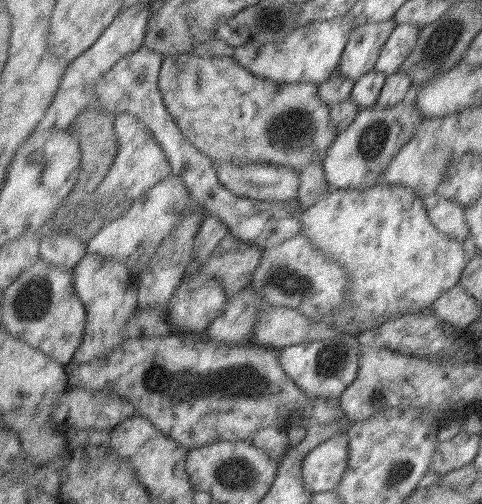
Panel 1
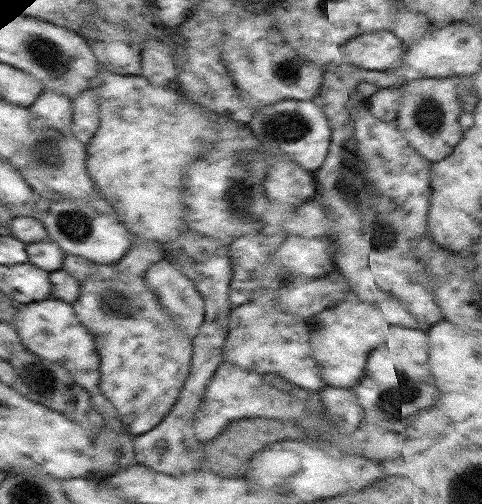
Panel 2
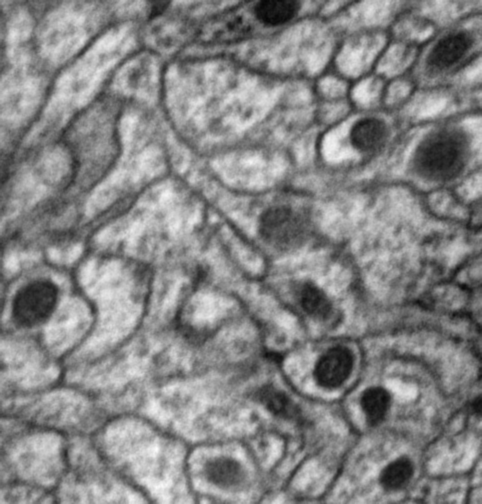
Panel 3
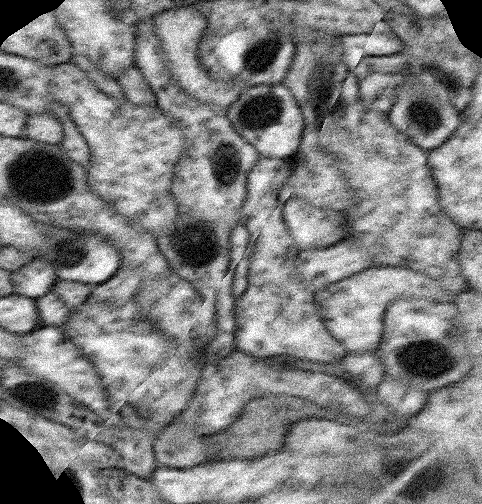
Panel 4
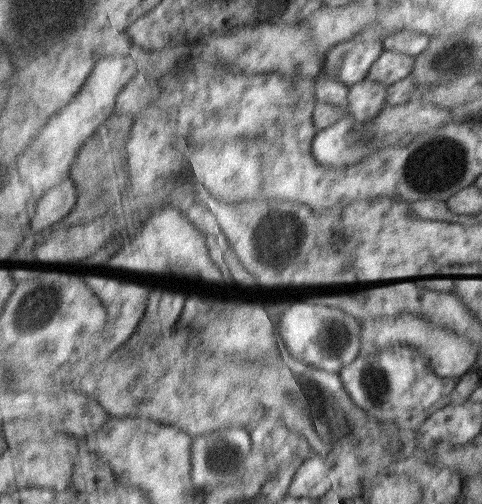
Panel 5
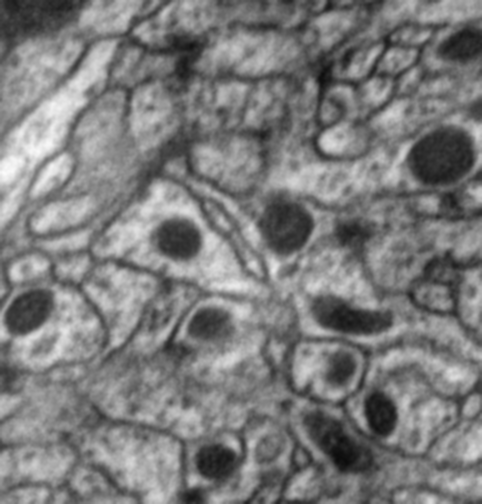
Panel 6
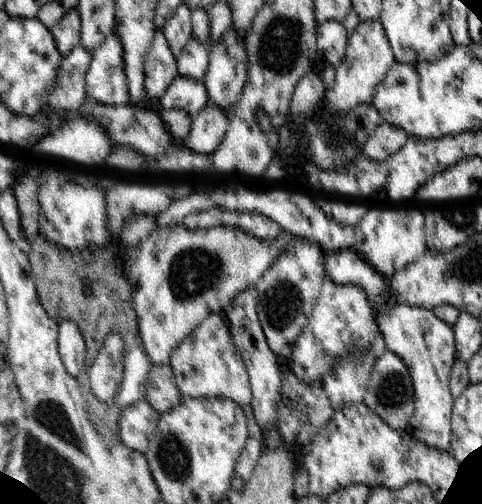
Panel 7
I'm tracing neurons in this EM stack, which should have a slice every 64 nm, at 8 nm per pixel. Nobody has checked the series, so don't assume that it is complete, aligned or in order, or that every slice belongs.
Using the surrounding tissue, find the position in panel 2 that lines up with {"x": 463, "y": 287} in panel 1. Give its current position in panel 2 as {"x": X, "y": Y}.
{"x": 136, "y": 67}

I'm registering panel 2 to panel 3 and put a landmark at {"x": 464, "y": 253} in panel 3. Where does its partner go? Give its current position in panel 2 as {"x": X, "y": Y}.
{"x": 114, "y": 78}

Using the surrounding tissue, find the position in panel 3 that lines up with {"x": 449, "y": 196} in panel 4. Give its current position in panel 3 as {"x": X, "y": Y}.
{"x": 140, "y": 432}

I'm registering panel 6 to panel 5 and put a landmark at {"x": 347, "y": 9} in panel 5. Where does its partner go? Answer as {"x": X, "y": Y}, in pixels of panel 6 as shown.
{"x": 352, "y": 9}

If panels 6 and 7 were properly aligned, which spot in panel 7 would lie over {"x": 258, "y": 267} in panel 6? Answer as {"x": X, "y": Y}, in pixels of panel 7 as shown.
{"x": 267, "y": 225}

